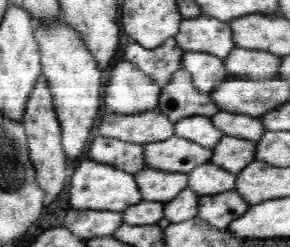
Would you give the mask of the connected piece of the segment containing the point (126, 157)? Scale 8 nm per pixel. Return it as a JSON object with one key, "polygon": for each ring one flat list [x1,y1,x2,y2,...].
{"polygon":[[101,134,91,142,91,147,87,151,87,159,107,163,115,169,132,174,146,168,143,159,143,144]]}

